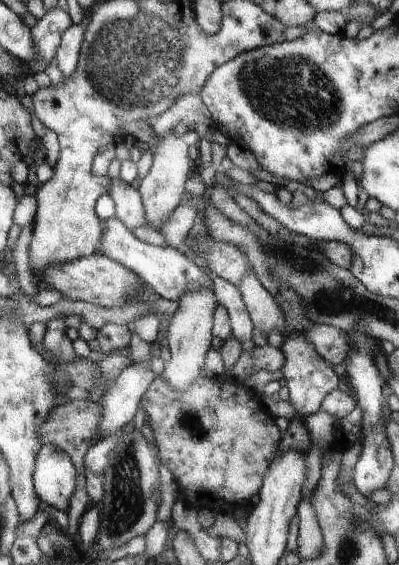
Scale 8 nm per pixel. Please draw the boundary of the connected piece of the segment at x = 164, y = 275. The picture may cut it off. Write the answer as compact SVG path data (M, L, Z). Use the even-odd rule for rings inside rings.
M117 216L108 218L104 222L106 222L106 232L104 232L102 253L137 272L142 277L142 282L146 282L158 297L177 302L178 298L188 290L196 290L202 286L206 286L208 290L213 288L208 275L196 264L192 264L181 251L172 247L154 246L140 240Z

